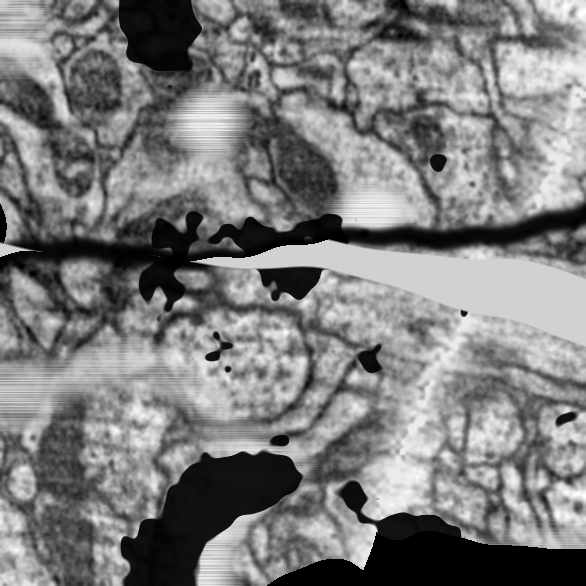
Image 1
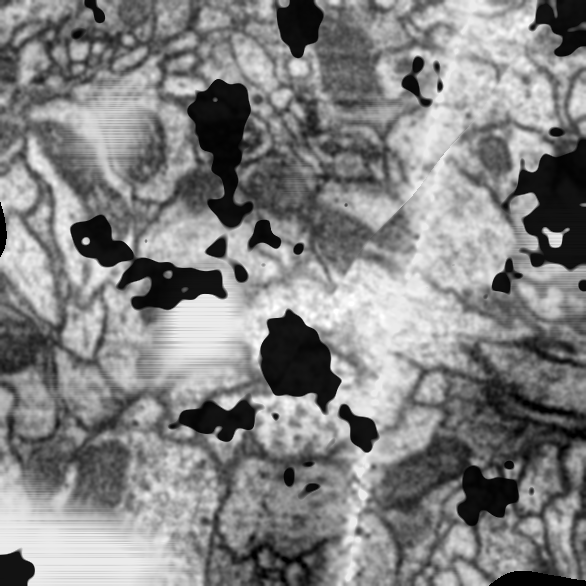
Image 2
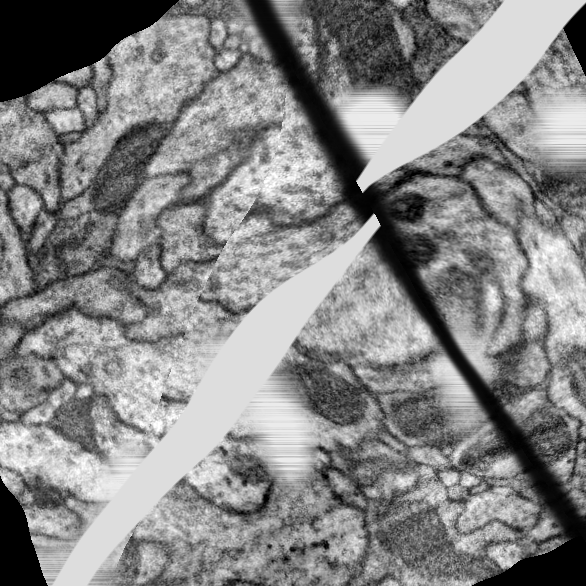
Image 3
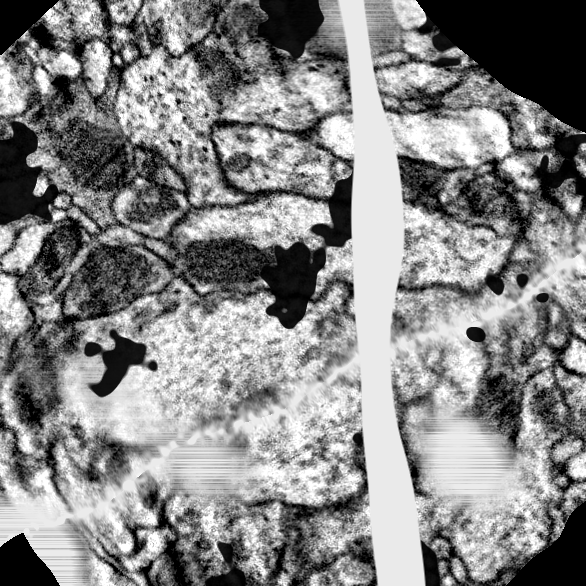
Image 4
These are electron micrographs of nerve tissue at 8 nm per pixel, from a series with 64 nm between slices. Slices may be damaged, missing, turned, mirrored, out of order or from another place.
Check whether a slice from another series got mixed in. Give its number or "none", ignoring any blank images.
none

